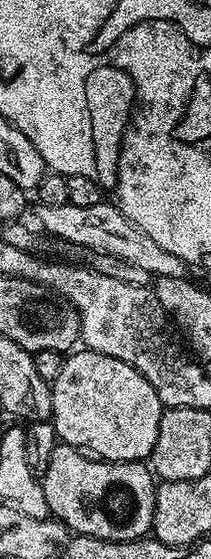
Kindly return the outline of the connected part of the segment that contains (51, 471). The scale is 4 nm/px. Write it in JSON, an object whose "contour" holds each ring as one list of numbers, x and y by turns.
{"contour":[[57,442,42,471,51,514,69,532,115,543,142,539,151,532,156,483,153,472,143,462,109,463,99,457,89,457,68,443]]}

